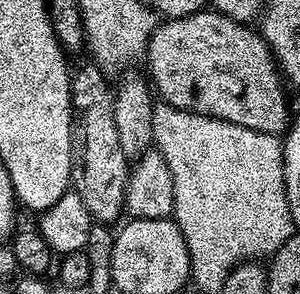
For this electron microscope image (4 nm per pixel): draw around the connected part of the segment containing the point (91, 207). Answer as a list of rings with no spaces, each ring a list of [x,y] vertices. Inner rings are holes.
[[[88,61],[71,74],[71,169],[72,187],[95,222],[110,225],[124,213],[125,185],[130,161],[119,144],[115,128],[113,90],[107,76]]]

